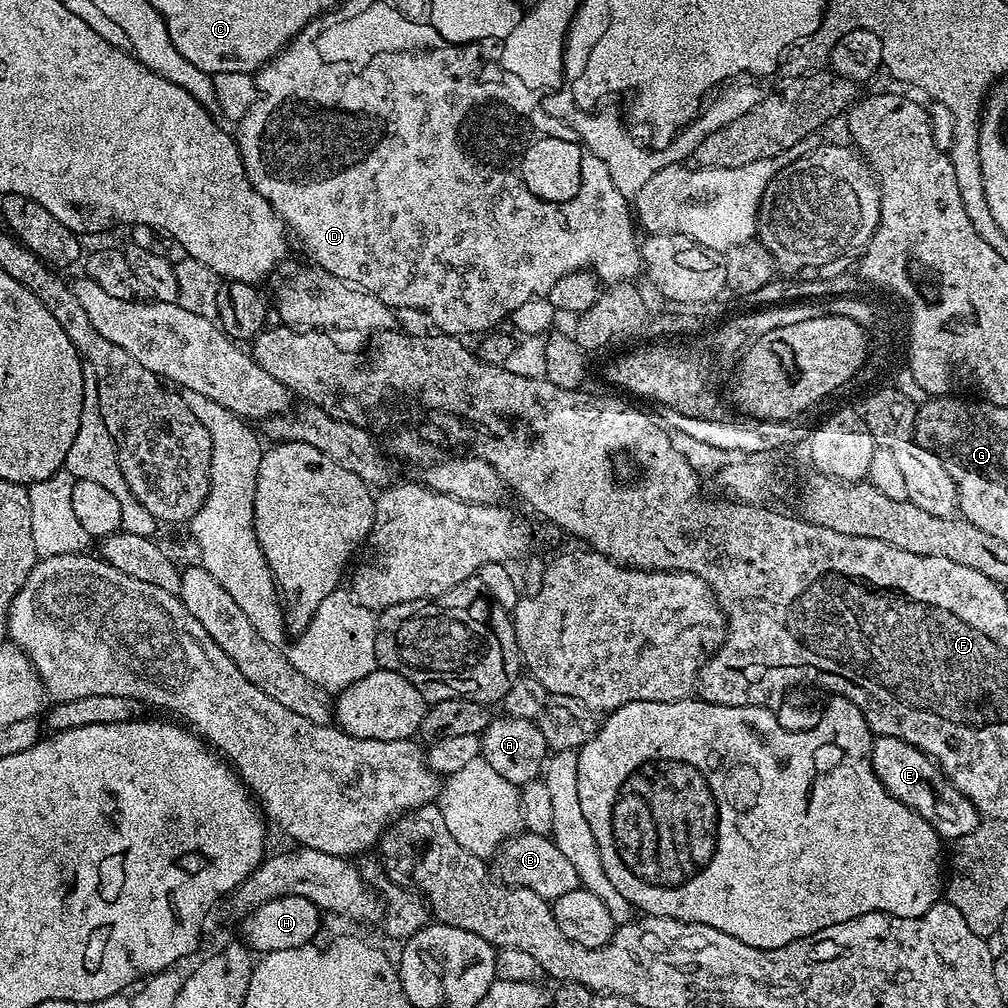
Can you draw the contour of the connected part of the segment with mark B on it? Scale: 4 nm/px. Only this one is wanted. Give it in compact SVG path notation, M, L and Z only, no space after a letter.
M527 830L511 836L502 844L494 857L494 863L494 876L500 883L510 884L514 888L534 890L534 894L549 902L581 887L578 870L574 870L572 860L566 858L562 850L558 850L556 843L549 837L539 836Z

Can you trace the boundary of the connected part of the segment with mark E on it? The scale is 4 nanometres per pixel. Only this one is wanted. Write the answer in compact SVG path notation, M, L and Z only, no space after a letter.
M876 736L873 739L872 769L891 796L922 817L942 838L948 839L949 836L949 841L955 842L960 836L975 832L982 823L982 817L970 798L945 778L935 760L910 746L910 742L902 742L902 738Z

